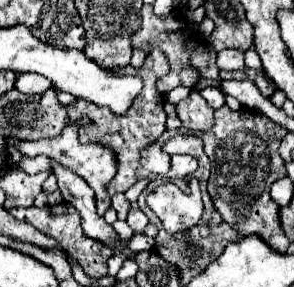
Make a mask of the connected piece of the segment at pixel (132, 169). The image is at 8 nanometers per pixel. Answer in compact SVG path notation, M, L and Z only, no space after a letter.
M154 49L148 53L146 63L142 69L132 69L130 65L120 69L122 75L140 75L144 79L144 91L136 97L134 105L130 107L128 115L114 115L110 113L110 109L94 105L86 99L78 99L74 105L68 107L68 115L70 115L70 123L74 123L78 117L88 115L94 123L90 127L80 129L80 141L82 143L90 143L90 141L102 141L104 145L108 145L110 149L116 151L116 159L118 159L118 173L116 177L108 183L108 193L116 195L116 193L126 193L136 181L140 179L154 179L154 175L150 171L146 171L140 163L140 153L144 147L154 145L157 139L166 130L166 113L164 113L164 97L158 93L156 89L156 81L162 79L170 69L170 63L166 63L166 55L160 49Z

